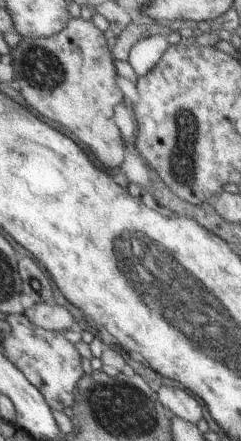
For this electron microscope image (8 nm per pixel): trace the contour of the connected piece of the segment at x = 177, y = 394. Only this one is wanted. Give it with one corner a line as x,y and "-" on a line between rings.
160,386
156,391
160,405
169,409
174,416
183,421
198,425
202,421
201,406
195,401
187,390
177,387

